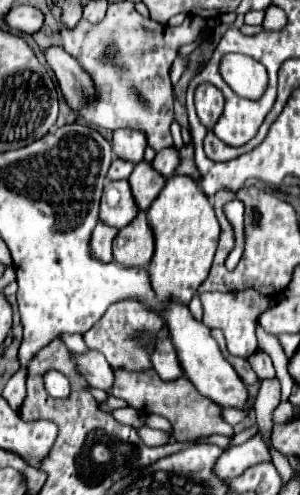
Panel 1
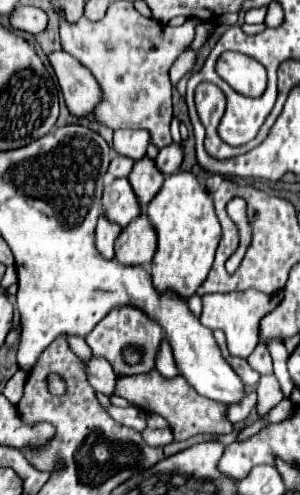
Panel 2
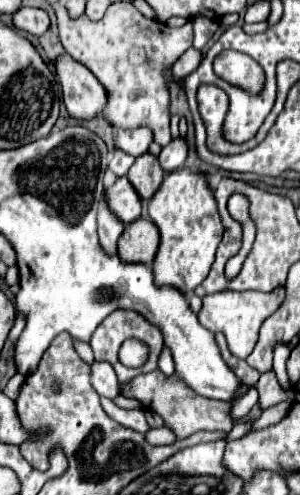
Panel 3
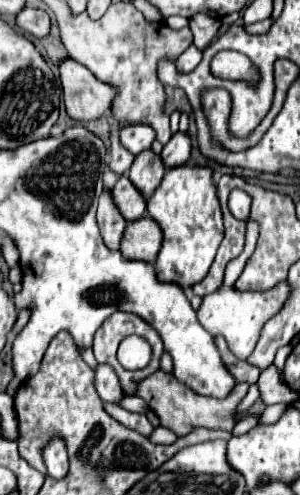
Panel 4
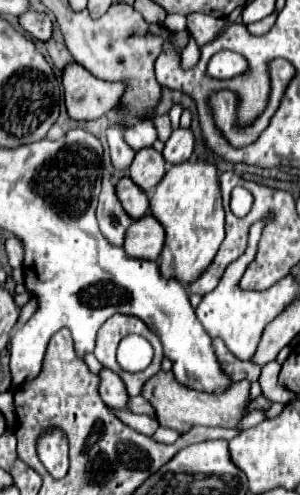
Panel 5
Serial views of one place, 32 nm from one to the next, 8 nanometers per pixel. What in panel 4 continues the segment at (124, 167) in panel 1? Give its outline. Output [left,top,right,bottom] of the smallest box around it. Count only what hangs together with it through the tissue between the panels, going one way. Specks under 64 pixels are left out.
[110,130,134,174]

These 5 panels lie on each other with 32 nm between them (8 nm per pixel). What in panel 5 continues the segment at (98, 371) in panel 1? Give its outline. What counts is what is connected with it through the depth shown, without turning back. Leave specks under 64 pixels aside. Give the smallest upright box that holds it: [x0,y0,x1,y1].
[100,368,130,412]

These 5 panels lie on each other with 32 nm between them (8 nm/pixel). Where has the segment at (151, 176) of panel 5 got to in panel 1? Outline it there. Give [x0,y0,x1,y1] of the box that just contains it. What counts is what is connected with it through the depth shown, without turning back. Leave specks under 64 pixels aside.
[128,160,164,210]

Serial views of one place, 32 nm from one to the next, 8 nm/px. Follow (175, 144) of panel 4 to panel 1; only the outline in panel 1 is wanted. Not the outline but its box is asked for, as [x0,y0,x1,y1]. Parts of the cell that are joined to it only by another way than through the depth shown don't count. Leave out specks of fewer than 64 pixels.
[152,146,180,178]

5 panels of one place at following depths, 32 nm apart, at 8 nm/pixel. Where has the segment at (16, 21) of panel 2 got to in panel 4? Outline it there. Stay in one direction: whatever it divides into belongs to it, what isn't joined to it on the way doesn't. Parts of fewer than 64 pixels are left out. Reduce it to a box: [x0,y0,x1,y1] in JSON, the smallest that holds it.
[16,8,50,38]

